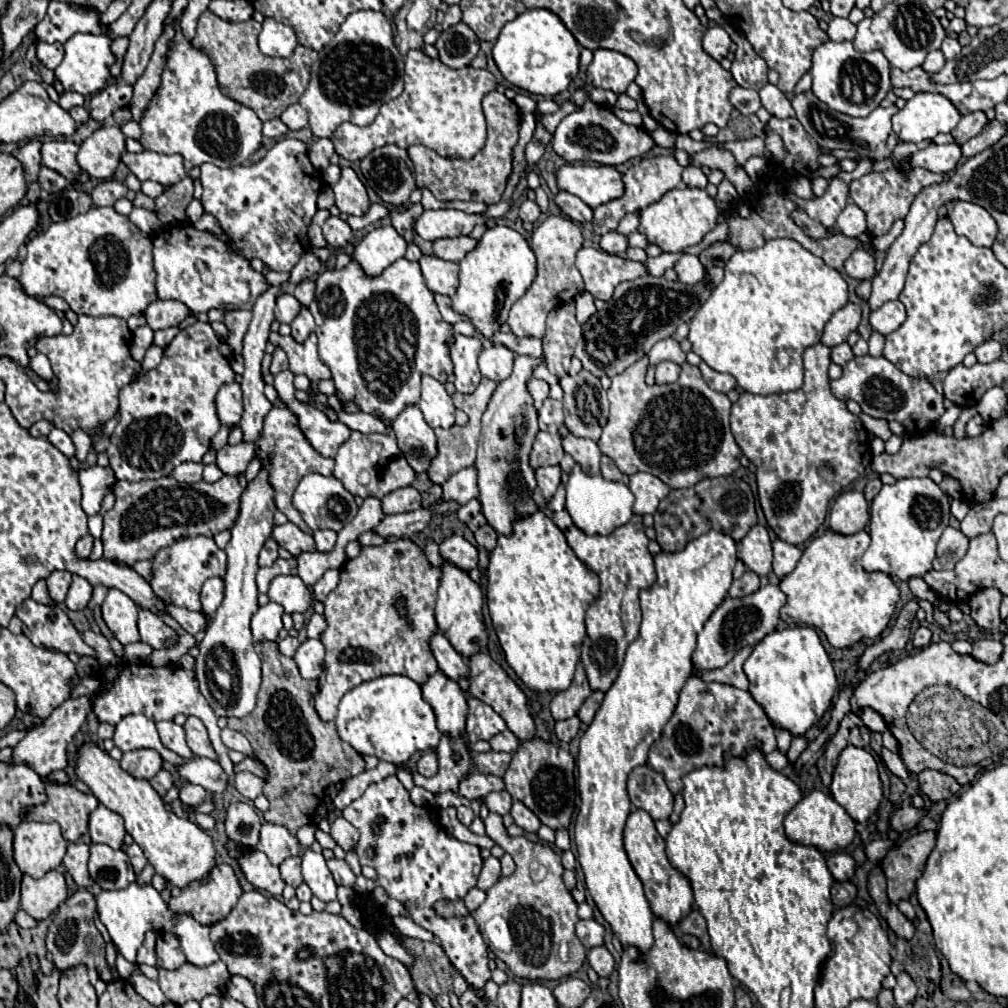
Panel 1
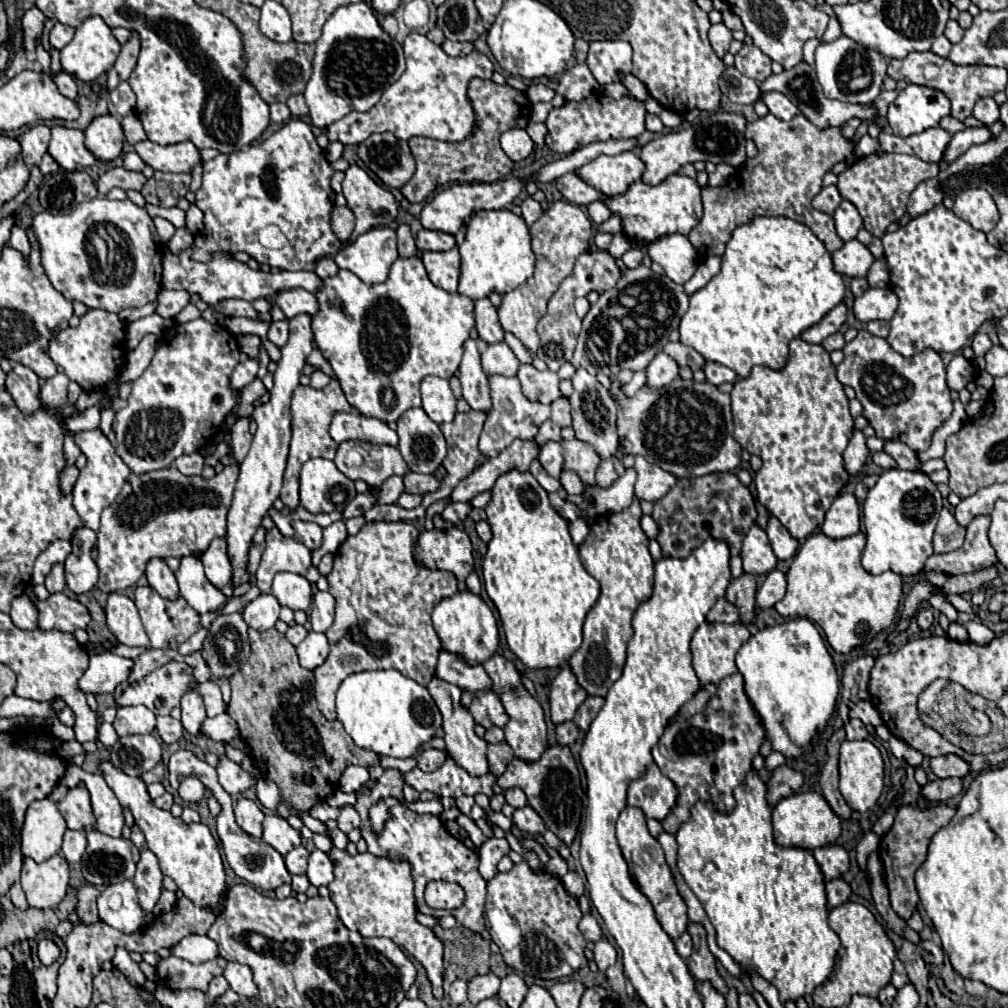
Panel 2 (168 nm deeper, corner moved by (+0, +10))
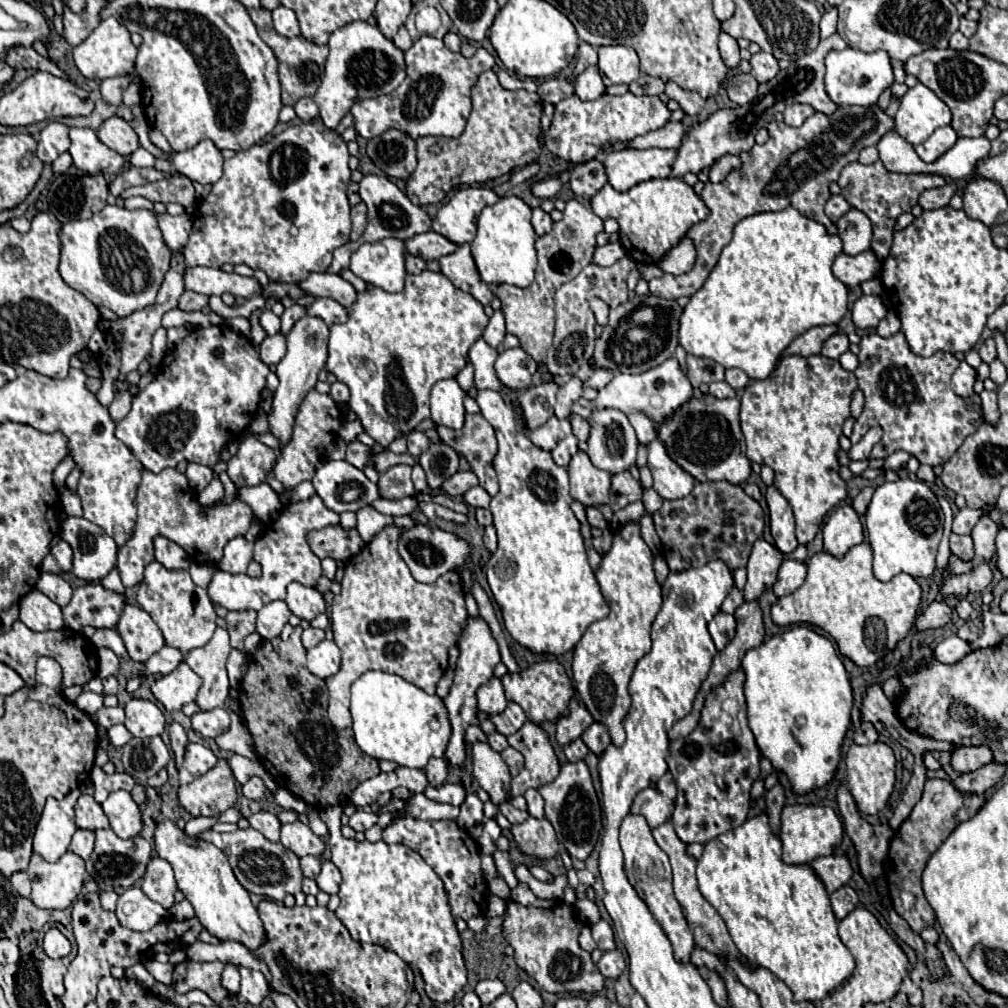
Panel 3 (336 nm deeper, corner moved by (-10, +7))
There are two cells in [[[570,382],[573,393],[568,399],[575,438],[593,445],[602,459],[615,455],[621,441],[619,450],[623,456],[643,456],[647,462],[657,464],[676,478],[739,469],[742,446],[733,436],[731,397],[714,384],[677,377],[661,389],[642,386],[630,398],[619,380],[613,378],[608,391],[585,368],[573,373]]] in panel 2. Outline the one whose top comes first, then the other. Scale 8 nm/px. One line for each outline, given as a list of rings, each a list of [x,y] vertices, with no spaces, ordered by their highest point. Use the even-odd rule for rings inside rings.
[[[579,368],[573,373],[570,382],[573,385],[573,393],[568,396],[568,399],[575,438],[593,445],[602,459],[612,457],[617,452],[619,443],[616,429],[617,407],[614,400],[596,376],[587,372],[585,368]]]
[[[677,377],[667,387],[650,389],[642,386],[634,396],[627,396],[619,380],[611,380],[611,389],[608,391],[617,407],[616,429],[618,441],[621,441],[619,450],[623,456],[643,456],[647,462],[657,464],[662,470],[674,474],[676,478],[692,478],[706,476],[712,472],[736,471],[742,461],[742,446],[736,442],[734,420],[732,418],[731,397],[719,390],[710,382],[698,382],[693,378],[684,380]]]

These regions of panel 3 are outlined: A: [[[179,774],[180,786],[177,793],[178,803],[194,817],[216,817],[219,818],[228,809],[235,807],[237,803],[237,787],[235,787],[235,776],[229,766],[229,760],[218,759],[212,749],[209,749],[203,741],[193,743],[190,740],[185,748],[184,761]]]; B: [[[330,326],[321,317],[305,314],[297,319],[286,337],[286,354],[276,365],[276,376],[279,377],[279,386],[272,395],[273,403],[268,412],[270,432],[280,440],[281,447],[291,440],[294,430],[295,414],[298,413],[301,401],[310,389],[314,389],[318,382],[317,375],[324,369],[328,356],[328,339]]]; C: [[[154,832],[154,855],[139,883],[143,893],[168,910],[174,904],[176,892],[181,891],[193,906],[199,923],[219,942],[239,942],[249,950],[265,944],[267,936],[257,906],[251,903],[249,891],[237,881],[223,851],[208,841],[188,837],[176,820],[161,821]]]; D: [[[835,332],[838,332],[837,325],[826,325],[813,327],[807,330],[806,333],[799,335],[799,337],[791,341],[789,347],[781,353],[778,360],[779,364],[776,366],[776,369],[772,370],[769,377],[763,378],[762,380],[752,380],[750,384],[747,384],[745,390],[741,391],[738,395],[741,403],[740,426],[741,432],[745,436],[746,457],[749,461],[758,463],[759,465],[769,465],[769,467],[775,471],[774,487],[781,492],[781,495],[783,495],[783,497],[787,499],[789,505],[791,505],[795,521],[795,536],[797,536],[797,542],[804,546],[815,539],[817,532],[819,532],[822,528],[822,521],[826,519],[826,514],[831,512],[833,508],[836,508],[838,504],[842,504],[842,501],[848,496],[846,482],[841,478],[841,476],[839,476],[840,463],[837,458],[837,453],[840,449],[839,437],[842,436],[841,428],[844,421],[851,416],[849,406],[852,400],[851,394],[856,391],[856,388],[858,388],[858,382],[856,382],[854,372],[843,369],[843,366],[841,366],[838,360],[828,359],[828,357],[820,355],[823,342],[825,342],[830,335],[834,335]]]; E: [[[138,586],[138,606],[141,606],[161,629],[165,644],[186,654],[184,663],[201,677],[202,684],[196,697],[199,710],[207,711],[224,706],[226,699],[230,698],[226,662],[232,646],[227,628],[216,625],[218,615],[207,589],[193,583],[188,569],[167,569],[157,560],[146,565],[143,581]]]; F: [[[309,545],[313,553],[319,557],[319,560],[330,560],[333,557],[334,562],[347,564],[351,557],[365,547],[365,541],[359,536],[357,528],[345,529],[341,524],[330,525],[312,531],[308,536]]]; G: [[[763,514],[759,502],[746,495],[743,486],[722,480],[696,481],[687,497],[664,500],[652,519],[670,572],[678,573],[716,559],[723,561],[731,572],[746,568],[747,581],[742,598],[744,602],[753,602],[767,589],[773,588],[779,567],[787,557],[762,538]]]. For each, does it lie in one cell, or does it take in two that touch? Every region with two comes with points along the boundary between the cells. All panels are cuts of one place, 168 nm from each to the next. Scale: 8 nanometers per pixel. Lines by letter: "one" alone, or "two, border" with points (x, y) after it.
A: two, border (217, 758), (216, 763), (204, 773), (189, 782), (180, 784)
B: one
C: two, border (154, 855), (162, 858), (170, 866), (178, 890)
D: two, border (819, 354), (811, 354), (805, 357), (791, 354), (785, 356), (779, 362)
E: two, border (218, 626), (207, 642), (202, 646), (192, 648), (186, 654)
F: one
G: two, border (761, 538), (752, 545), (746, 567)

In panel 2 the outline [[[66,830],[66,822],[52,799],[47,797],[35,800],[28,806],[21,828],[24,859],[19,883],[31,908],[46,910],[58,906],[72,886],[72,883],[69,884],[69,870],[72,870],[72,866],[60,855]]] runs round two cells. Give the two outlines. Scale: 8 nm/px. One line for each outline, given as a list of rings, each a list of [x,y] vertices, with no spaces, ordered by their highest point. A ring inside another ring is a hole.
[[[44,798],[31,803],[21,828],[21,850],[24,858],[41,863],[60,853],[66,822],[52,799]]]
[[[60,853],[45,862],[24,858],[20,872],[20,886],[31,908],[41,910],[58,906],[72,886],[68,865]]]

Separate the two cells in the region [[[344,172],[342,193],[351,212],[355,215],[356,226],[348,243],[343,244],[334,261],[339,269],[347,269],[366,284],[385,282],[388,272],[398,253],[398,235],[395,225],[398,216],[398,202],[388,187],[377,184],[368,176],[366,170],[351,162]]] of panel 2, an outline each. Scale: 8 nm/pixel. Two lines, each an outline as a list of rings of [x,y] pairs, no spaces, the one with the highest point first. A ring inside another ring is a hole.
[[[351,162],[344,172],[342,193],[351,212],[355,215],[356,226],[348,243],[376,226],[395,227],[398,216],[398,202],[388,187],[377,184],[366,170]]]
[[[376,226],[364,232],[354,242],[343,244],[334,261],[339,269],[347,269],[366,284],[385,282],[398,253],[395,227]]]

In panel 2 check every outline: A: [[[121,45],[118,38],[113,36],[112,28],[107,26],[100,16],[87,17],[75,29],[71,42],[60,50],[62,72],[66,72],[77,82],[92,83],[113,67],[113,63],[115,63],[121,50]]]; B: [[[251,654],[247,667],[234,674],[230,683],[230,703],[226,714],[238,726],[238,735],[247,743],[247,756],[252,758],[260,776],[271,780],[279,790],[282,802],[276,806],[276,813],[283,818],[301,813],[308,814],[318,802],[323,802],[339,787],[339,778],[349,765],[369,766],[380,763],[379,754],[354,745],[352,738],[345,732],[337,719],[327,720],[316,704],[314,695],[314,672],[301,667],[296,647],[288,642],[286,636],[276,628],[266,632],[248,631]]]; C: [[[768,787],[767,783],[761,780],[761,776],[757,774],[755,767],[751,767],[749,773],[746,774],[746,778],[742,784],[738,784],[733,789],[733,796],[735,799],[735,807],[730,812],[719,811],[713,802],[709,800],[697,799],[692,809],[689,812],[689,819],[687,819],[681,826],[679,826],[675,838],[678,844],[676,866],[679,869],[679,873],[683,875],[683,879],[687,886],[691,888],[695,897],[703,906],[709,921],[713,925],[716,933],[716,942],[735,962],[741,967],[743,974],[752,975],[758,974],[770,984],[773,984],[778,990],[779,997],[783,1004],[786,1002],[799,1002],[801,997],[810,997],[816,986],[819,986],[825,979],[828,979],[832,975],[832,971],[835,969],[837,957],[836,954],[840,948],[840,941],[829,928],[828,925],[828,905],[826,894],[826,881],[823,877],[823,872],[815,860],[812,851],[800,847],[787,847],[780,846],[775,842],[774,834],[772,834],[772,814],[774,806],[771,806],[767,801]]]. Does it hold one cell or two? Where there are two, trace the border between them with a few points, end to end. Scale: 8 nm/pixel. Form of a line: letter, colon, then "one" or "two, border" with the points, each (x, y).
A: one
B: one
C: one

